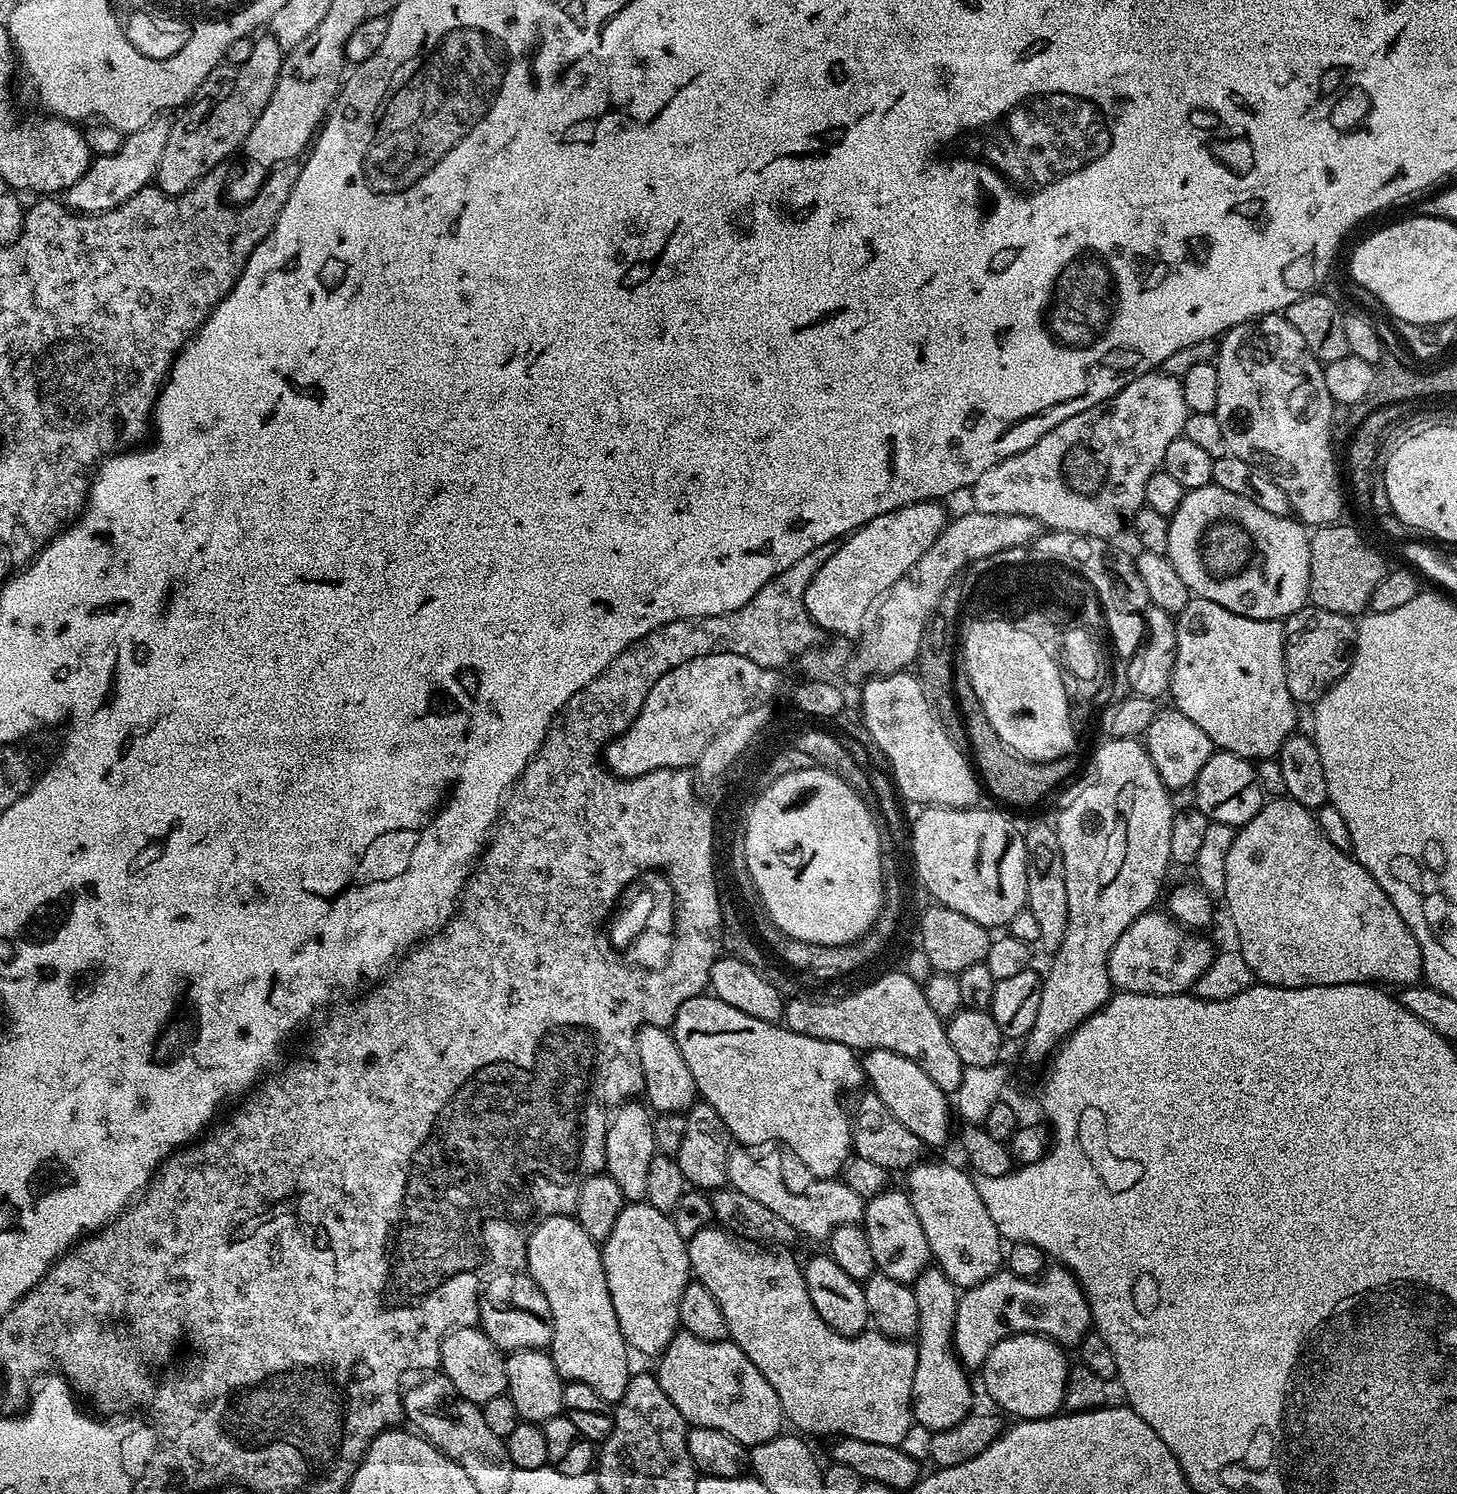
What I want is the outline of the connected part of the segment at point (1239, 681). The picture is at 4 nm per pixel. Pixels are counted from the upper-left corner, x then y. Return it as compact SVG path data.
M1201 596L1189 599L1175 622L1176 661L1170 697L1176 711L1186 714L1186 718L1199 726L1221 752L1232 752L1253 762L1275 757L1286 738L1297 731L1298 705L1286 686L1283 623L1239 616L1226 610L1226 606L1218 606L1218 602L1210 602Z

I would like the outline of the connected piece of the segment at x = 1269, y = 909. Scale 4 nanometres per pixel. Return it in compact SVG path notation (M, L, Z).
M1265 802L1262 810L1258 810L1258 814L1254 814L1254 818L1250 818L1250 822L1246 822L1238 830L1226 854L1226 890L1222 900L1223 903L1228 903L1233 930L1240 932L1238 950L1257 981L1273 984L1276 988L1305 988L1311 984L1366 984L1369 982L1379 982L1384 986L1389 986L1388 984L1407 986L1421 983L1424 974L1424 959L1422 950L1416 946L1416 939L1410 926L1400 923L1398 910L1392 908L1392 904L1384 895L1382 886L1374 882L1374 878L1368 875L1368 871L1361 868L1360 863L1348 852L1336 851L1336 847L1329 844L1326 837L1320 835L1320 829L1314 826L1314 816L1311 811L1305 810L1300 804L1291 802Z

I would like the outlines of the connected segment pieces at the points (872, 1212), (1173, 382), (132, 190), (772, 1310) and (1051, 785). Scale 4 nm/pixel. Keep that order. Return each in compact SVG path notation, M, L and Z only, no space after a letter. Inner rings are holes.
M885 1190L876 1196L867 1197L862 1227L870 1242L870 1254L874 1254L878 1271L898 1282L911 1285L930 1264L926 1233L922 1231L922 1222L918 1222L918 1214L914 1214L914 1206L907 1191L892 1191Z
M1157 370L1134 378L1134 382L1130 382L1122 390L1118 390L1118 394L1114 394L1108 400L1103 400L1101 404L1095 404L1090 410L1082 410L1082 414L1074 414L1074 418L1066 418L1066 422L1058 422L1058 426L1054 426L1046 434L1042 434L1042 438L1038 438L1038 442L1034 442L1034 446L990 466L990 470L986 470L986 474L982 474L982 478L978 478L972 483L970 489L970 495L972 495L971 507L982 514L1022 514L1029 516L1048 530L1066 530L1087 536L1116 538L1116 535L1123 528L1126 528L1126 525L1131 521L1132 515L1138 509L1145 507L1146 482L1150 482L1150 478L1155 472L1161 471L1166 458L1166 450L1170 447L1170 442L1174 442L1174 438L1178 438L1183 433L1188 413L1186 398L1182 394L1182 386L1177 377L1169 376L1163 370Z
M157 118L142 126L142 130L127 133L117 152L93 159L87 174L78 178L78 182L63 193L63 203L76 214L99 214L114 210L122 206L122 202L134 198L138 190L153 183L156 169L160 167L162 150L166 150L169 127L167 119L164 121L164 118Z
M709 1226L698 1230L698 1234L694 1234L687 1241L688 1266L691 1275L699 1284L706 1286L706 1290L710 1290L710 1294L714 1294L714 1302L718 1302L718 1310L722 1310L722 1318L726 1318L728 1335L732 1343L742 1350L742 1354L746 1354L746 1358L750 1358L750 1362L754 1362L754 1366L758 1366L758 1374L762 1374L762 1378L766 1378L766 1382L770 1382L770 1386L774 1386L774 1394L778 1394L778 1402L784 1411L785 1421L789 1425L793 1424L796 1427L793 1429L797 1433L807 1434L809 1437L832 1436L831 1438L839 1438L849 1436L850 1438L858 1438L862 1442L882 1442L882 1446L900 1446L906 1437L906 1432L914 1423L912 1391L914 1390L914 1370L916 1369L915 1343L911 1339L892 1340L889 1336L884 1336L875 1330L865 1330L856 1336L838 1334L830 1326L826 1326L826 1322L822 1322L818 1310L814 1310L814 1302L810 1302L810 1294L806 1290L801 1265L799 1263L796 1265L795 1258L788 1253L791 1251L768 1250L772 1252L759 1252L756 1249L759 1247L749 1246L747 1243L744 1243L745 1245L739 1244L736 1240L739 1239L733 1233L719 1226Z
M963 670L955 673L955 698L966 734L969 736L970 760L978 773L979 779L982 781L983 787L986 789L987 795L989 792L994 799L1001 800L1004 804L1013 804L1016 808L1032 808L1035 804L1042 803L1052 791L1055 793L1061 785L1071 781L1077 775L1078 764L1076 768L1075 755L1069 754L1057 760L1041 762L1026 760L1024 757L1016 755L1014 750L1010 750L1010 746L1006 746L1006 742L1002 742L1002 738L998 738L998 734L994 734L994 726L990 726L990 718L986 718L986 710L982 710L982 702L978 702L978 694L974 694L974 686L970 682L968 673Z

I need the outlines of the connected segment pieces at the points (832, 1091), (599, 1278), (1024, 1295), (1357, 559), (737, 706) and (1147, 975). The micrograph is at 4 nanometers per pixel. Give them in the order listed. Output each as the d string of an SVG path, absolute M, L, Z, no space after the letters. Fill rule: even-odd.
M711 994L682 1002L670 1031L678 1050L682 1050L682 1058L686 1058L686 1066L690 1066L699 1099L718 1110L718 1118L722 1118L729 1137L737 1145L768 1146L779 1142L802 1158L811 1176L836 1178L843 1173L844 1165L853 1155L852 1121L846 1108L844 1112L840 1105L840 1095L847 1088L859 1089L859 1084L863 1085L866 1080L861 1061L853 1049L842 1046L842 1042L794 1034L779 1023L750 1018L750 1014L726 1006L726 1002Z
M571 1215L549 1216L535 1225L528 1239L527 1275L542 1290L552 1315L552 1343L550 1355L558 1374L565 1382L584 1382L603 1400L615 1402L622 1398L628 1385L630 1349L618 1326L614 1314L614 1302L610 1302L610 1290L606 1286L604 1263L600 1257L602 1248L597 1241L582 1230L582 1226Z
M1063 1266L1049 1267L1039 1278L1027 1280L1001 1270L973 1288L959 1293L954 1314L952 1346L965 1369L983 1369L990 1350L998 1342L1021 1332L1047 1336L1060 1346L1079 1345L1093 1327L1088 1300L1076 1277Z
M1344 523L1320 526L1311 533L1308 598L1322 610L1356 618L1371 605L1374 586L1382 582L1386 565L1383 558L1360 537L1359 530Z
M711 652L690 658L690 662L682 662L682 666L674 666L656 679L631 726L615 740L608 741L602 752L607 771L611 775L627 778L663 768L687 769L695 765L710 738L714 738L714 734L718 734L718 730L722 730L730 718L738 718L738 714L746 714L746 710L772 702L780 692L780 675L777 669L763 668L758 666L758 662L750 662L750 658L742 658L742 654L729 652Z
M1149 910L1130 922L1128 929L1114 942L1108 959L1113 989L1121 992L1179 996L1187 993L1210 966L1214 947L1204 934L1197 934L1176 923L1167 911Z

